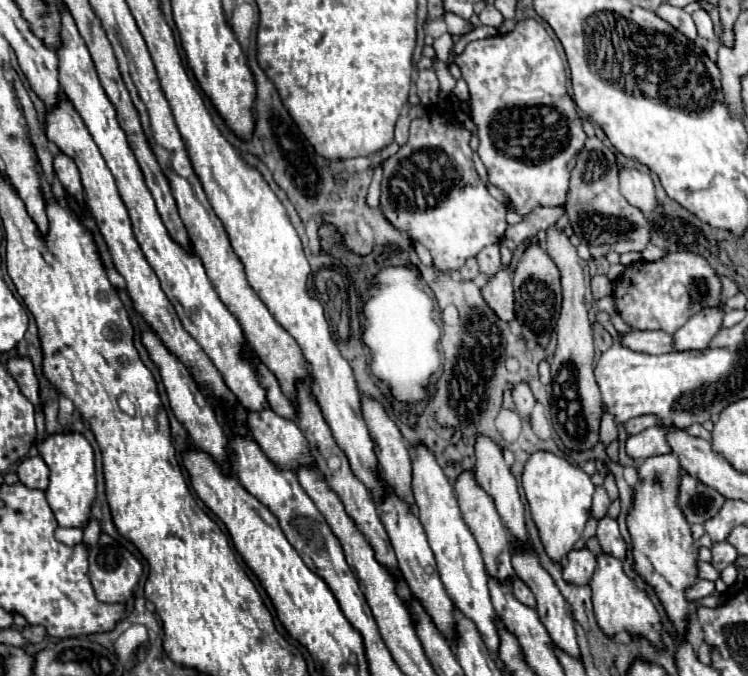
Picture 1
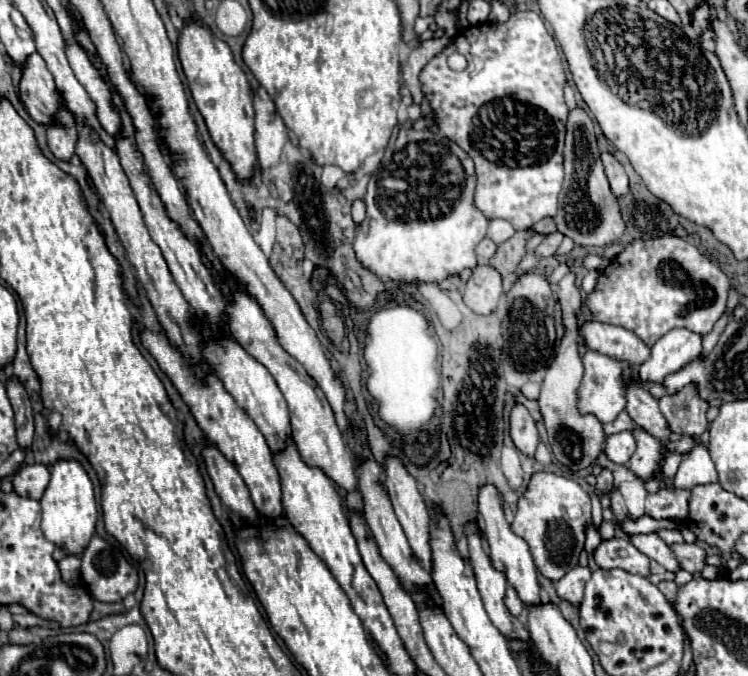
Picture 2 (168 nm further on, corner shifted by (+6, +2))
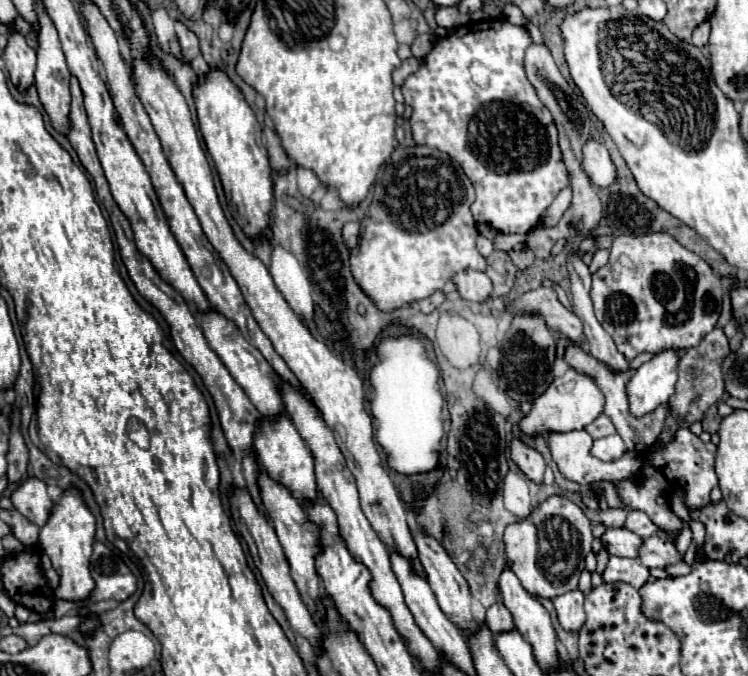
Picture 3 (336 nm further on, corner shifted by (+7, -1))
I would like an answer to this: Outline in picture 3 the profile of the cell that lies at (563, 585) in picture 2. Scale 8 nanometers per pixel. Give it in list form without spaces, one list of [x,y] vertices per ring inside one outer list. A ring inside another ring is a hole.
[[[568,591],[568,595],[560,595],[554,599],[554,609],[558,613],[558,621],[564,631],[578,633],[584,625],[584,595],[576,591]]]

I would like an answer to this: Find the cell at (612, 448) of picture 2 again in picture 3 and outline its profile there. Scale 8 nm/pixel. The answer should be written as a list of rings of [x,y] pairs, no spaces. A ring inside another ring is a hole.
[[[608,435],[608,437],[602,437],[602,439],[596,439],[590,453],[594,457],[598,457],[600,461],[614,461],[614,459],[620,459],[624,453],[626,453],[626,445],[624,441],[620,439],[620,435]]]

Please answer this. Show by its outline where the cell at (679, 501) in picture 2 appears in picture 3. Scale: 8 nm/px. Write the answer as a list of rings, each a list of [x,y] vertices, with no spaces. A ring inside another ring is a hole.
[[[630,511],[626,517],[624,527],[640,537],[650,537],[658,533],[658,527],[648,519],[648,515],[644,515],[642,511]]]

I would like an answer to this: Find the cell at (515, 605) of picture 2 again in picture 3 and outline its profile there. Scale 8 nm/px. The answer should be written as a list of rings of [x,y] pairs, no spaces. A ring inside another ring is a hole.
[[[502,603],[492,605],[492,607],[488,609],[488,613],[486,613],[486,627],[488,627],[494,635],[512,631],[512,629],[514,629],[514,623],[512,623],[510,611],[508,611]]]

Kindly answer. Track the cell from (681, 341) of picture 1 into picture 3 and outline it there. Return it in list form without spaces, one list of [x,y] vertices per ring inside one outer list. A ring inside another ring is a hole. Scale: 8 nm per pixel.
[[[684,351],[656,353],[654,359],[638,367],[636,375],[626,385],[630,413],[634,417],[652,413],[674,395],[674,385],[678,381],[676,363],[682,353]]]

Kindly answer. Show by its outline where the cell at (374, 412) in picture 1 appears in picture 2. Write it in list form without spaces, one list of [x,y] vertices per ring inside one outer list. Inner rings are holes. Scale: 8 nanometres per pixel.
[[[387,454],[385,456],[385,462],[383,462],[383,474],[385,474],[385,488],[389,492],[389,498],[393,502],[393,510],[397,514],[397,520],[409,540],[409,546],[413,550],[413,554],[419,558],[421,566],[431,572],[431,548],[429,548],[429,524],[431,524],[431,518],[429,518],[429,510],[425,506],[425,500],[417,488],[417,480],[407,472],[405,464],[393,456],[393,454]]]

